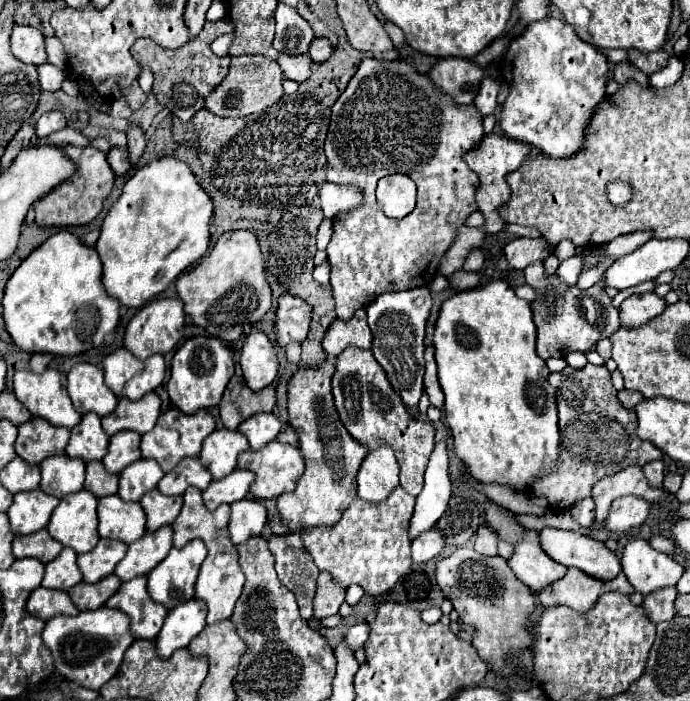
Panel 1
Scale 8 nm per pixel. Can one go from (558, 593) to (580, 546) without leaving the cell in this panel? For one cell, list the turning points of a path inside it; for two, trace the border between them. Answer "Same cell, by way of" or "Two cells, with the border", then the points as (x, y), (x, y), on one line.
Two cells, with the border (567, 567), (578, 568), (590, 577), (597, 578), (597, 580), (602, 580), (603, 582), (613, 581), (622, 573)

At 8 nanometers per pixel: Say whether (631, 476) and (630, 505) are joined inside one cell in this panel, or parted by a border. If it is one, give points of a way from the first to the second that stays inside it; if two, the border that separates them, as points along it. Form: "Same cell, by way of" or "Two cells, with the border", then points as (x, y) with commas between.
Two cells, with the border (602, 523), (608, 516), (611, 504), (617, 498), (633, 495), (638, 496), (639, 498), (644, 498), (647, 502), (650, 502), (650, 505), (652, 505)

